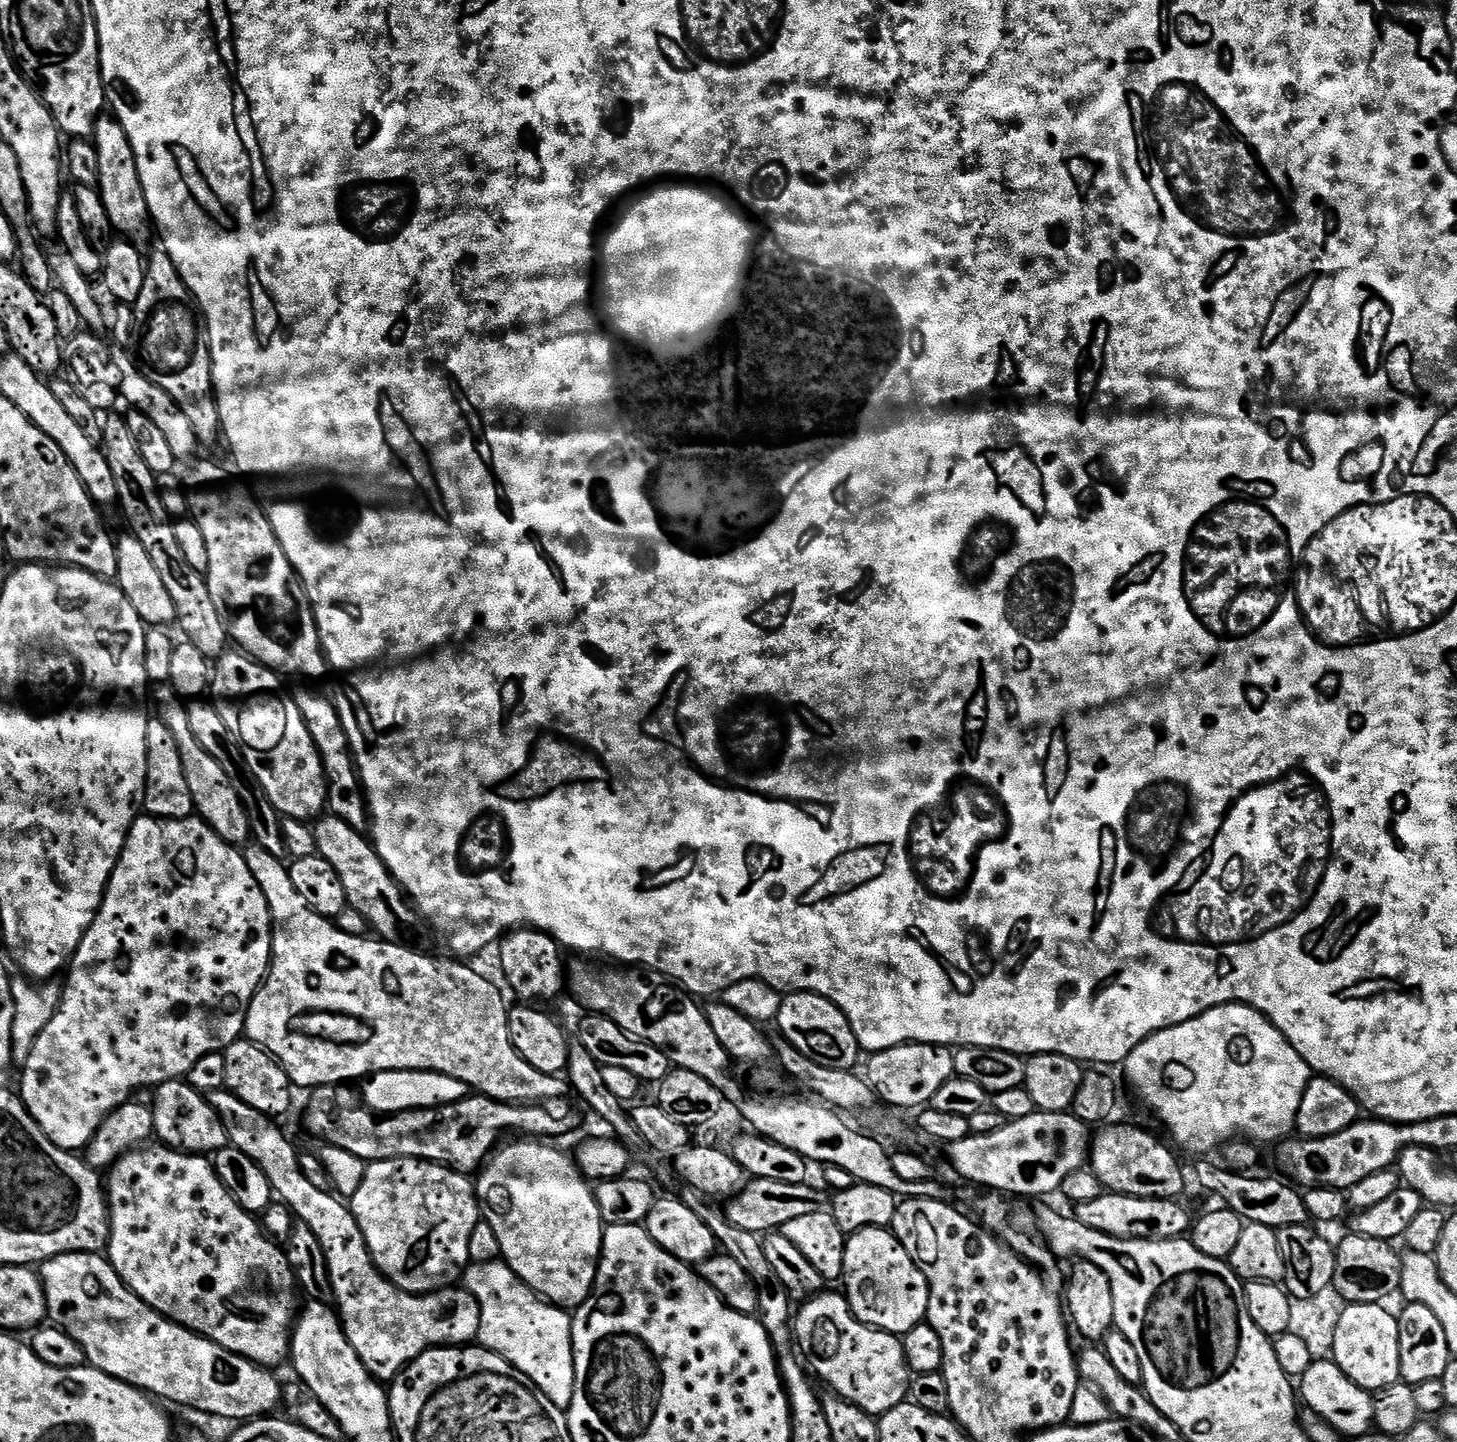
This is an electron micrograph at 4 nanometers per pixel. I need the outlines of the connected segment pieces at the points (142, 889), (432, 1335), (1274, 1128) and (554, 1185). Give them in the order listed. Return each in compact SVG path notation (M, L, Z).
M137 816L122 846L122 854L114 866L114 874L104 892L98 914L90 930L86 930L78 950L72 955L70 967L66 972L68 981L63 981L58 1010L54 1018L50 1018L46 1030L38 1034L38 1042L34 1042L30 1058L23 1061L24 1077L20 1080L18 1095L28 1107L28 1113L32 1115L34 1122L38 1122L46 1138L50 1138L50 1142L54 1142L58 1147L74 1153L87 1149L98 1126L102 1126L104 1119L115 1108L133 1099L139 1088L152 1090L162 1082L187 1077L198 1058L215 1052L223 1053L224 1049L244 1036L244 1023L250 1010L250 1002L256 996L260 985L264 983L271 963L272 915L266 902L266 894L262 894L262 886L254 882L250 866L246 866L243 851L228 844L205 820L199 818L161 820L159 816Z
M221 1090L218 1092L207 1093L210 1106L214 1106L214 1110L222 1122L226 1126L228 1131L228 1139L231 1147L242 1150L242 1154L250 1154L250 1158L254 1158L258 1162L258 1166L262 1166L262 1170L266 1174L266 1178L270 1178L270 1186L273 1193L283 1203L287 1204L292 1209L292 1215L296 1217L299 1223L310 1226L310 1230L314 1230L314 1234L318 1234L318 1242L322 1242L322 1250L326 1250L326 1262L328 1263L328 1269L330 1270L330 1278L332 1279L332 1294L334 1297L335 1307L338 1309L338 1315L340 1323L344 1325L344 1333L346 1338L350 1342L350 1346L354 1346L354 1350L358 1354L358 1358L362 1358L362 1362L366 1366L366 1370L372 1376L375 1376L377 1380L381 1382L391 1382L395 1380L397 1374L406 1367L410 1362L414 1362L422 1355L423 1352L429 1352L431 1348L443 1348L445 1346L468 1346L473 1343L479 1337L480 1334L480 1303L472 1297L472 1293L463 1286L449 1286L447 1288L441 1288L439 1292L425 1292L423 1294L417 1294L414 1292L403 1292L397 1284L393 1284L388 1277L384 1276L376 1263L372 1260L372 1255L368 1253L368 1247L366 1246L366 1238L362 1234L362 1230L358 1226L358 1222L354 1218L351 1207L341 1197L333 1194L331 1191L314 1186L314 1182L310 1182L310 1178L306 1178L306 1174L302 1170L300 1165L301 1153L296 1152L296 1148L290 1141L284 1137L284 1132L279 1128L275 1119L263 1116L258 1110L254 1110L254 1106L246 1106L246 1102L242 1102L233 1092L227 1090Z
M1223 1004L1217 1008L1206 1010L1201 1016L1190 1018L1178 1026L1170 1026L1166 1030L1156 1032L1153 1036L1146 1037L1126 1057L1122 1065L1122 1071L1128 1075L1133 1090L1144 1099L1145 1106L1172 1131L1173 1136L1182 1147L1189 1148L1192 1152L1208 1152L1211 1148L1216 1147L1216 1149L1219 1149L1237 1138L1253 1142L1261 1142L1260 1140L1280 1142L1291 1137L1296 1132L1296 1119L1298 1118L1298 1108L1302 1106L1302 1094L1306 1094L1306 1086L1314 1079L1312 1069L1300 1057L1298 1050L1294 1050L1292 1043L1272 1025L1268 1017L1261 1014L1256 1008L1249 1008L1247 1004Z
M516 1138L513 1140L516 1140L513 1144L506 1145L507 1143L505 1143L503 1146L497 1147L487 1163L483 1165L482 1171L479 1173L480 1181L478 1179L475 1181L476 1198L480 1201L483 1219L488 1220L490 1226L494 1226L494 1234L498 1234L498 1246L503 1263L512 1267L514 1274L518 1274L518 1278L527 1288L532 1289L537 1296L547 1300L549 1304L557 1305L565 1310L575 1310L586 1302L586 1298L592 1293L592 1287L596 1284L596 1266L600 1258L606 1227L597 1193L575 1159L569 1153L567 1156L562 1149L555 1148L552 1145L555 1143L545 1142L540 1138Z

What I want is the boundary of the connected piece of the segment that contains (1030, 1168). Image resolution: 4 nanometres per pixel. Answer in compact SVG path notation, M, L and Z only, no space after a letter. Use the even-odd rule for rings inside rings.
M1036 1111L1026 1118L1009 1120L1006 1126L992 1133L978 1133L958 1142L947 1145L948 1160L957 1172L966 1179L982 1184L998 1194L1012 1196L1048 1196L1059 1193L1062 1182L1070 1178L1090 1160L1090 1128L1083 1121L1075 1119L1071 1111L1042 1112Z

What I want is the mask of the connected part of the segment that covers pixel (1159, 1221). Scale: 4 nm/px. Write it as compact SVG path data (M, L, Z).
M1105 1191L1104 1195L1094 1198L1094 1202L1082 1202L1075 1205L1074 1215L1090 1230L1110 1234L1114 1238L1127 1240L1178 1240L1191 1229L1194 1223L1193 1213L1188 1213L1180 1205L1179 1199L1138 1198L1117 1192Z

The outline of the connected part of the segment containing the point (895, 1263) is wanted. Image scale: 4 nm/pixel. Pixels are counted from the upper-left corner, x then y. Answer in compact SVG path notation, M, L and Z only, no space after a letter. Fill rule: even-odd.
M867 1228L851 1233L847 1241L842 1285L844 1284L843 1291L848 1297L853 1314L863 1324L881 1328L884 1332L892 1332L901 1338L910 1330L914 1330L914 1326L925 1323L932 1301L932 1289L928 1287L926 1274L920 1269L916 1259L904 1249L900 1239L888 1228Z

